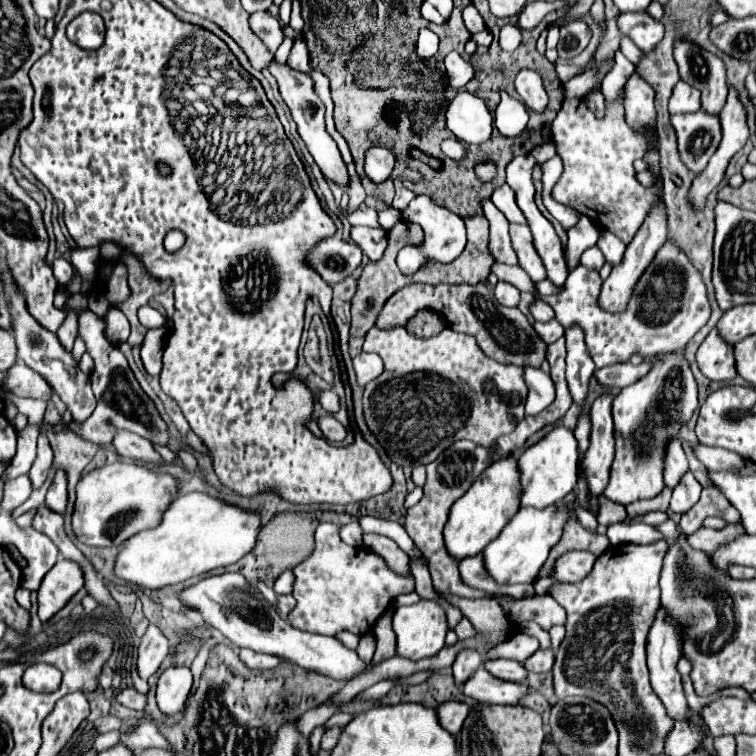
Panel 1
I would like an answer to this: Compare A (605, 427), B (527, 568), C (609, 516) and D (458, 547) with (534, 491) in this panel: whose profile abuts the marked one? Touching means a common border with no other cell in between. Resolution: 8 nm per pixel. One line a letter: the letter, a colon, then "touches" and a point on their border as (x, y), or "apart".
A: touches (579, 464)
B: touches (538, 507)
C: apart
D: touches (520, 482)

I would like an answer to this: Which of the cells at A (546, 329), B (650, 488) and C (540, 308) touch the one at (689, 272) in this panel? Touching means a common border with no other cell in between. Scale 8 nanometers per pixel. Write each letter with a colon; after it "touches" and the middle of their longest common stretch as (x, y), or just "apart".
A: touches (559, 322)
B: touches (665, 353)
C: touches (548, 304)

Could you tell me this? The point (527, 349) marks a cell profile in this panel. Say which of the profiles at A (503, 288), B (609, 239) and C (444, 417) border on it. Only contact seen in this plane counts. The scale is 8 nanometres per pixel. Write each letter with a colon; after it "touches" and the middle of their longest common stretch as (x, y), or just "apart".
A: touches (500, 302)
B: apart
C: touches (486, 354)

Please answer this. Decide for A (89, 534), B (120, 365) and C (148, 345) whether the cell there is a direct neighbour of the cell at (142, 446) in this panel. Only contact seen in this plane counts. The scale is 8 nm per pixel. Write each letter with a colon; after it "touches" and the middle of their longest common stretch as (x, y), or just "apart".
A: touches (138, 462)
B: touches (132, 432)
C: apart

